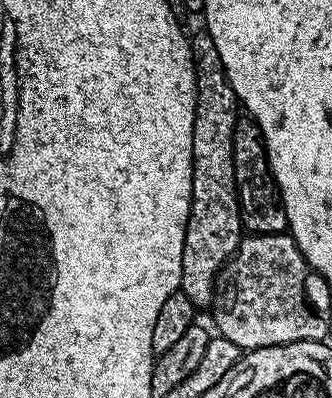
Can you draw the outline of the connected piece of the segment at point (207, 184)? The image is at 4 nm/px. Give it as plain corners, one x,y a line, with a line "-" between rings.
205,31
190,38
195,64
195,118
193,119
193,191
181,255
181,292
196,310
203,311
215,298
215,280
223,265
235,254
245,236
239,214
233,171
233,131
241,116
241,106
228,83
221,55

